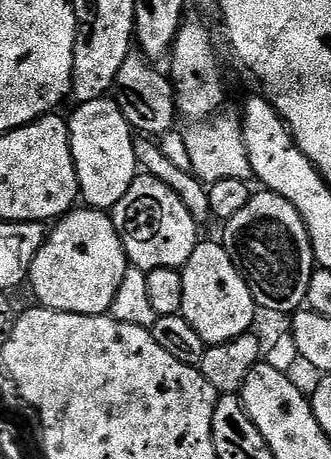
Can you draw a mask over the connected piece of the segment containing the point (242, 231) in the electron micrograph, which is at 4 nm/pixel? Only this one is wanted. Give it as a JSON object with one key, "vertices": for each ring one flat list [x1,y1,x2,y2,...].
{"vertices":[[253,192,250,203,234,219,223,222,222,229,223,247,246,279,257,306,291,315,307,302,314,268,311,243,303,219,282,195]]}

